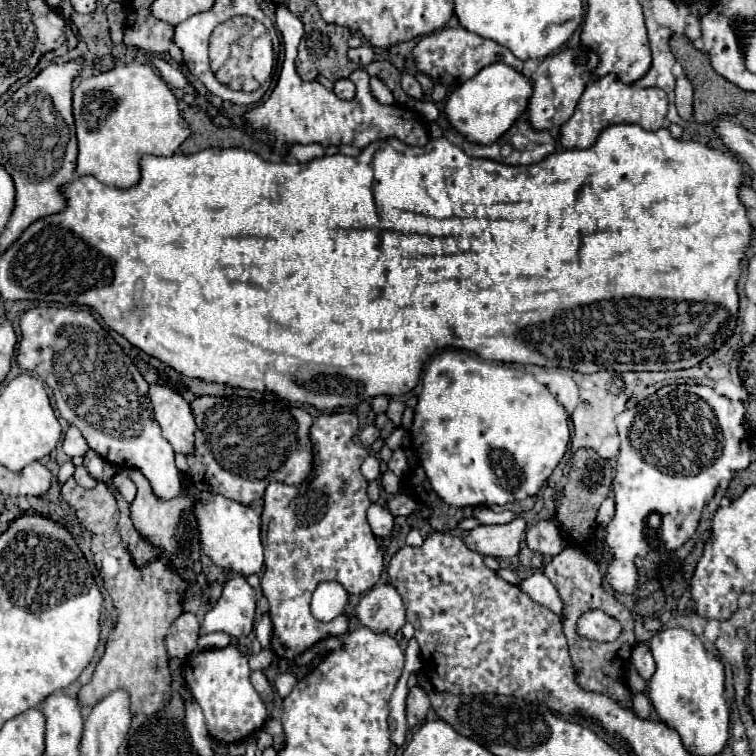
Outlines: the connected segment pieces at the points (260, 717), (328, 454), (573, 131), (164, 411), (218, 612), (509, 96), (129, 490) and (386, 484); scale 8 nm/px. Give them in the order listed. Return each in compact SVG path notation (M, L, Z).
M236 644L194 654L194 658L186 662L184 678L192 692L192 698L200 704L204 712L206 728L214 740L226 744L246 740L254 730L260 730L266 722L266 706L260 700L254 686L250 684L248 656L242 654Z
M320 414L310 428L314 474L298 486L272 482L264 494L262 542L266 568L262 592L270 602L274 626L270 646L284 660L294 660L328 636L348 632L350 624L332 626L314 620L310 598L322 580L337 581L349 595L359 595L374 587L384 570L382 548L366 522L370 500L366 496L368 482L360 472L360 464L368 456L368 450L358 442L356 432L356 414Z
M606 74L590 82L578 100L576 112L560 128L560 142L564 148L590 148L600 132L612 124L638 124L644 130L658 130L664 126L668 112L668 96L658 88L636 88L620 82L616 74Z
M150 384L150 402L154 418L158 420L164 438L172 444L174 452L192 454L194 450L194 416L190 404L164 384Z
M236 576L224 584L222 596L206 612L200 626L200 634L220 630L230 634L232 638L242 638L252 632L254 616L256 616L256 592L246 582L244 576Z
M496 62L482 68L474 78L466 80L460 88L456 88L446 100L444 114L448 122L470 142L476 144L494 144L514 122L526 112L528 100L532 94L530 80L516 72L514 68Z
M116 474L116 476L112 478L112 484L116 486L116 490L122 494L122 498L124 498L126 502L132 502L132 500L134 500L134 494L136 494L136 490L134 490L134 484L130 482L130 478Z
M384 472L382 478L380 478L380 482L382 482L382 488L388 494L396 494L400 490L400 478L396 474L392 474L392 472Z

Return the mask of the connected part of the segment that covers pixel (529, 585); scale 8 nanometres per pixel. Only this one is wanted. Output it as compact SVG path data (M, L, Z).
M536 572L536 574L520 580L518 588L522 592L526 592L538 604L542 604L542 606L550 608L554 614L562 616L562 600L558 598L558 592L554 590L554 584L542 572Z

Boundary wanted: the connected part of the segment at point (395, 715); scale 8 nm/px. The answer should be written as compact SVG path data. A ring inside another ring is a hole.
M400 678L394 694L390 698L390 738L396 746L402 746L406 740L406 678Z

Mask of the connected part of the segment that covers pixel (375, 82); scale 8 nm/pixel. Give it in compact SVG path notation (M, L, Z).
M372 78L370 80L370 92L372 96L380 102L380 104L394 104L394 96L390 94L390 90L386 88L386 84L378 78Z

